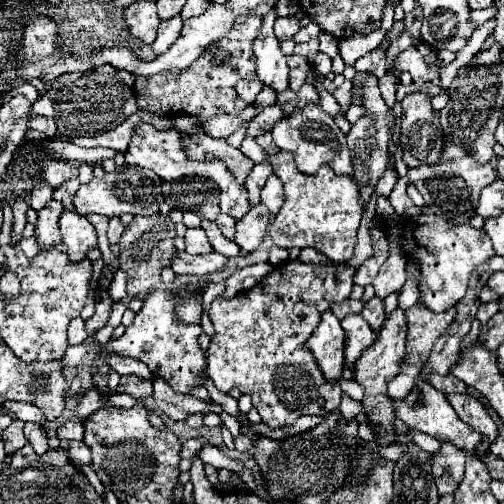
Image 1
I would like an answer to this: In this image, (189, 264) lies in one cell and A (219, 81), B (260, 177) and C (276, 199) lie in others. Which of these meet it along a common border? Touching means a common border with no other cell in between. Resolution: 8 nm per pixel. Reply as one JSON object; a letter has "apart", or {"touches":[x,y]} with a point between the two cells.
{"A":"apart","B":"apart","C":"apart"}

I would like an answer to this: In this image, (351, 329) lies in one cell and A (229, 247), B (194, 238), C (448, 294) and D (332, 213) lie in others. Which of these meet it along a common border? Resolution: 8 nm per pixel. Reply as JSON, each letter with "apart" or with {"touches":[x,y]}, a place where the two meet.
{"A":"apart","B":"apart","C":"apart","D":"apart"}

